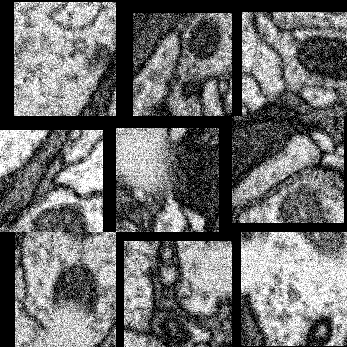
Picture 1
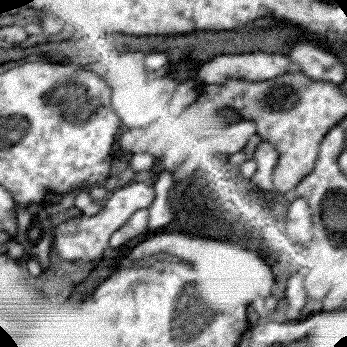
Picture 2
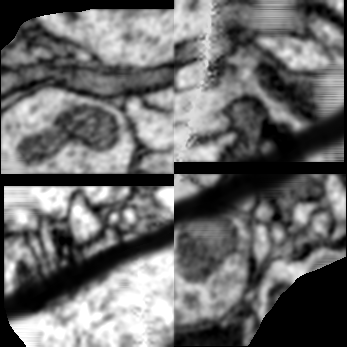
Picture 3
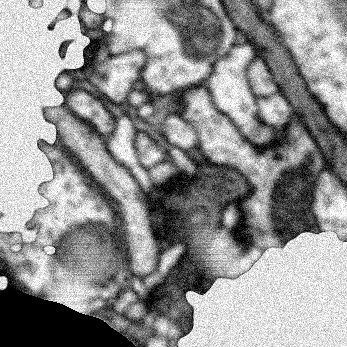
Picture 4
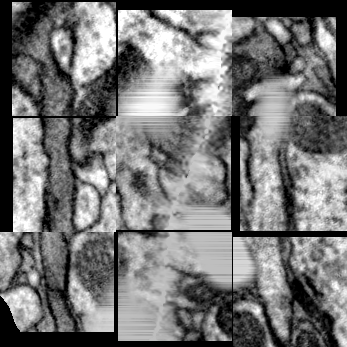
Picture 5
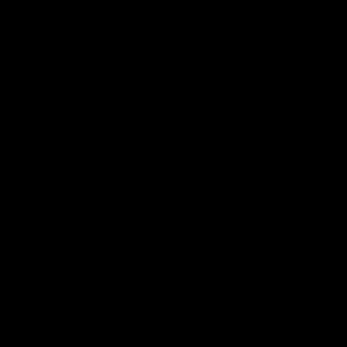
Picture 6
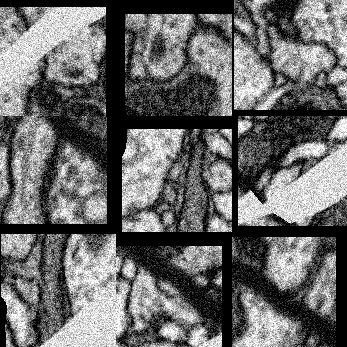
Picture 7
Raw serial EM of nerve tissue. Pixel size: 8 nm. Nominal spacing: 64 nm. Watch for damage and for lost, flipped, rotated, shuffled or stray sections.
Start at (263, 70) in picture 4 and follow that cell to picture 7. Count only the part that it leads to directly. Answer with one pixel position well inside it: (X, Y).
(221, 175)

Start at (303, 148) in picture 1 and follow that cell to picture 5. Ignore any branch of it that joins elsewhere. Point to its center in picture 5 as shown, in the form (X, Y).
(268, 221)

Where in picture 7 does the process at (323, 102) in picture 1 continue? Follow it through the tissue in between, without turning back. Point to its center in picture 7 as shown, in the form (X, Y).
(305, 62)

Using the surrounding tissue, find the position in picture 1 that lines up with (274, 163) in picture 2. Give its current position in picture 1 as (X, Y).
(250, 87)

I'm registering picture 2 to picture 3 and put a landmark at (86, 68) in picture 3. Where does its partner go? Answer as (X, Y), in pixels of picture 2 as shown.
(60, 42)

